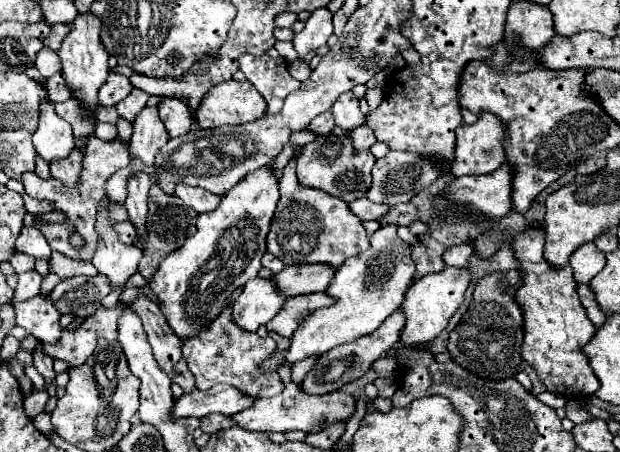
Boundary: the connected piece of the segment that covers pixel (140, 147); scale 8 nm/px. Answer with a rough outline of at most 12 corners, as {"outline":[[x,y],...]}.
{"outline":[[158,109],[134,121],[130,155],[152,165],[168,135]]}

